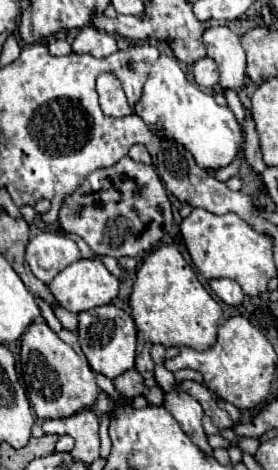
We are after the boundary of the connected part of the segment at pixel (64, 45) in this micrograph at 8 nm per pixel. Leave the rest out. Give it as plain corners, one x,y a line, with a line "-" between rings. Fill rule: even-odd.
51,39
49,41
49,51
51,55
69,55
71,53
71,45
67,41
61,41
61,39

